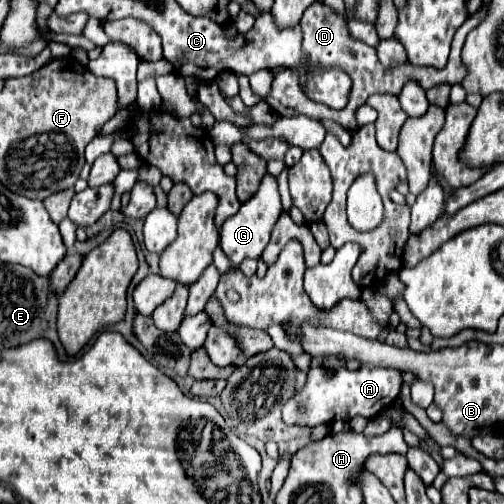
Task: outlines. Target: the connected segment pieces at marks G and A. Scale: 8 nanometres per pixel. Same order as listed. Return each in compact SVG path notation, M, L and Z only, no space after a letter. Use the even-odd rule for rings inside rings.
M266 175L262 181L264 183L260 185L256 197L248 199L236 215L232 215L232 217L228 217L228 221L224 221L224 225L220 229L220 247L222 247L222 251L226 253L226 257L230 259L230 263L234 267L238 267L240 261L244 261L248 257L258 259L262 255L264 247L270 241L272 227L274 227L274 223L278 221L278 217L282 213L282 203L280 203L280 193L278 193L276 179Z
M316 359L310 363L310 371L306 375L306 385L290 397L282 409L282 421L286 425L300 425L300 427L316 427L320 423L332 421L350 421L356 415L366 419L378 417L384 409L388 409L402 387L402 377L398 369L392 367L378 367L366 365L362 369L350 371L346 367L324 367L318 365ZM312 373L312 385L308 385L308 375Z

